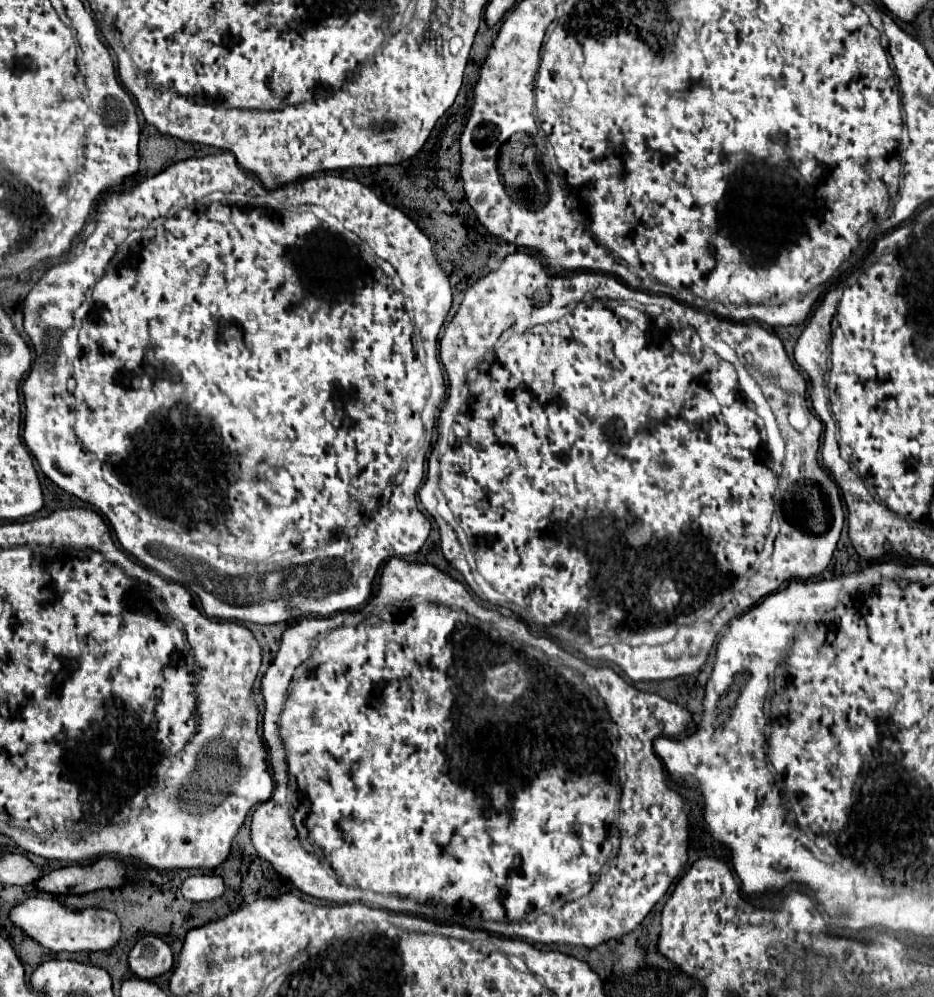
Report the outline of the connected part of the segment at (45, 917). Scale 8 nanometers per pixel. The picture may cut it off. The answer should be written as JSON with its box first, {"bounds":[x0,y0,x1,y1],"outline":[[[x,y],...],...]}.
{"bounds":[11,897,121,951],"outline":[[[31,897],[11,909],[11,921],[21,927],[31,939],[51,951],[111,951],[121,939],[121,923],[113,911],[107,909],[71,909],[53,899]]]}

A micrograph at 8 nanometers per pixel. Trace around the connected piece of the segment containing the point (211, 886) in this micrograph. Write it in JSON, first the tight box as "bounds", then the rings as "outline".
{"bounds":[181,875,225,901],"outline":[[[191,875],[183,881],[181,893],[191,901],[213,901],[225,891],[223,879],[219,875]]]}

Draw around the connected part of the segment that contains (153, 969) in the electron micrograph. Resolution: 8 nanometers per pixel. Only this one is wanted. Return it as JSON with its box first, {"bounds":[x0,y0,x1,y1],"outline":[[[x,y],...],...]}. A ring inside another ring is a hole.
{"bounds":[129,935,173,979],"outline":[[[145,935],[131,949],[129,967],[141,979],[155,979],[173,967],[173,951],[163,939]]]}

